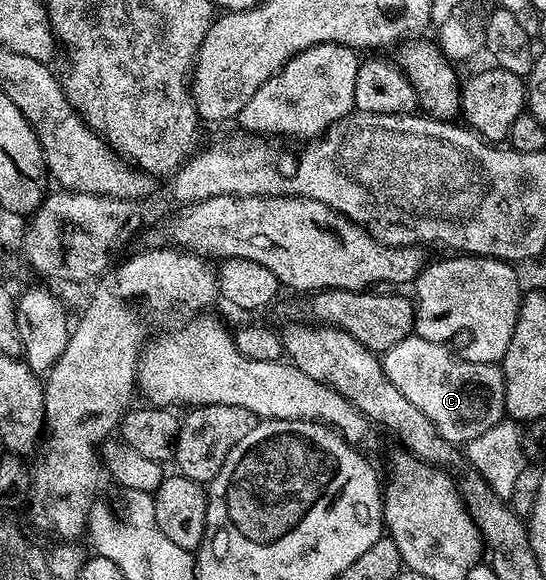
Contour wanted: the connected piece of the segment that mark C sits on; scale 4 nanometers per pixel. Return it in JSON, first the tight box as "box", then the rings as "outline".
{"box":[383,335,506,447],"outline":[[[410,335],[384,353],[383,364],[387,379],[399,389],[400,394],[431,419],[431,423],[444,440],[461,447],[466,441],[479,439],[483,431],[491,431],[491,427],[498,425],[506,416],[505,376],[501,374],[500,364],[488,365],[467,361],[460,356],[452,357],[447,350],[445,345]]]}

